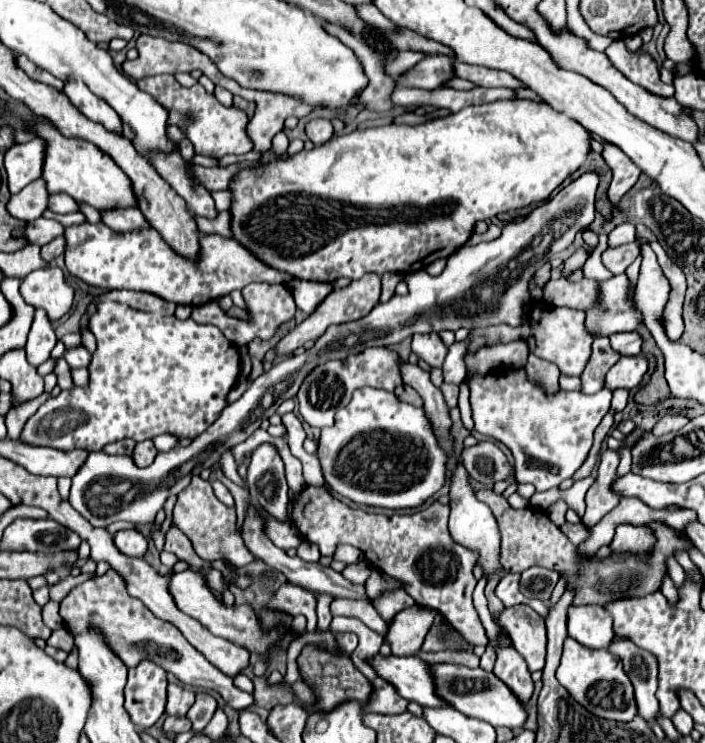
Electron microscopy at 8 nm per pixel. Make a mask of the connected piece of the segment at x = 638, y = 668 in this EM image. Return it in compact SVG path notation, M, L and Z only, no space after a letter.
M616 640L608 646L612 654L616 654L622 664L624 672L628 674L632 686L634 686L634 696L638 704L638 716L642 716L646 722L656 722L660 718L658 712L658 660L654 654L640 650L636 644L630 640Z

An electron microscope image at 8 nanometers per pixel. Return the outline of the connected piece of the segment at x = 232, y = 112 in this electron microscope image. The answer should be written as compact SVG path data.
M158 74L158 76L142 78L136 84L140 90L152 94L168 110L170 124L180 126L180 130L186 134L186 138L194 144L196 154L222 158L226 154L240 156L240 154L246 154L252 150L252 142L246 136L246 124L248 124L246 112L236 108L236 106L232 106L232 108L222 106L200 84L192 86L192 88L184 88L170 74Z

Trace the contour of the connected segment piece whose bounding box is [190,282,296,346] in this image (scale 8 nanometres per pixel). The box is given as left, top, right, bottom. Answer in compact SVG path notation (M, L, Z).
M248 284L246 288L242 288L242 296L244 296L244 302L246 302L246 308L248 308L248 318L242 320L242 318L232 318L228 316L216 301L211 301L198 308L192 306L192 320L198 322L198 324L214 324L222 330L222 334L236 346L240 344L248 344L250 340L254 338L260 338L260 340L270 340L274 336L274 332L278 330L280 324L284 322L290 322L296 314L296 304L294 304L294 298L292 298L292 292L288 290L288 286L282 286L282 284Z

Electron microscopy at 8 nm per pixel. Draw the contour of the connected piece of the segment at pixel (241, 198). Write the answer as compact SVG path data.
M496 100L490 104L482 104L482 106L464 108L446 118L428 120L418 126L390 124L390 126L354 130L322 146L314 146L310 152L302 150L290 158L276 158L270 164L262 164L260 170L242 170L238 178L230 184L230 190L234 194L234 200L230 206L234 238L240 244L244 244L250 252L254 252L268 266L290 272L292 276L302 278L302 280L334 282L338 278L358 280L368 272L374 272L378 276L382 276L384 272L402 272L402 274L416 272L416 270L426 268L430 262L438 258L448 258L450 254L454 254L472 234L474 222L488 220L508 210L524 208L532 202L548 200L552 190L560 186L572 172L576 172L586 162L590 154L590 140L592 140L592 132L584 128L582 124L578 124L578 120L574 120L572 116L564 112L554 110L546 102L534 102L534 100Z

